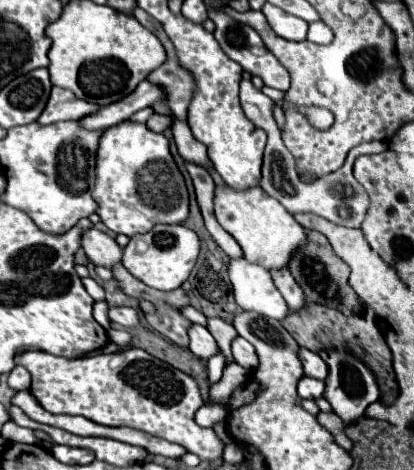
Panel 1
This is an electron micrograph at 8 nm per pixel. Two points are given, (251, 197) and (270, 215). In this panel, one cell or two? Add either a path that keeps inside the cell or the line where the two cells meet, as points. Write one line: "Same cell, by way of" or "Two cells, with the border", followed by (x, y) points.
Same cell, by way of (261, 205)

